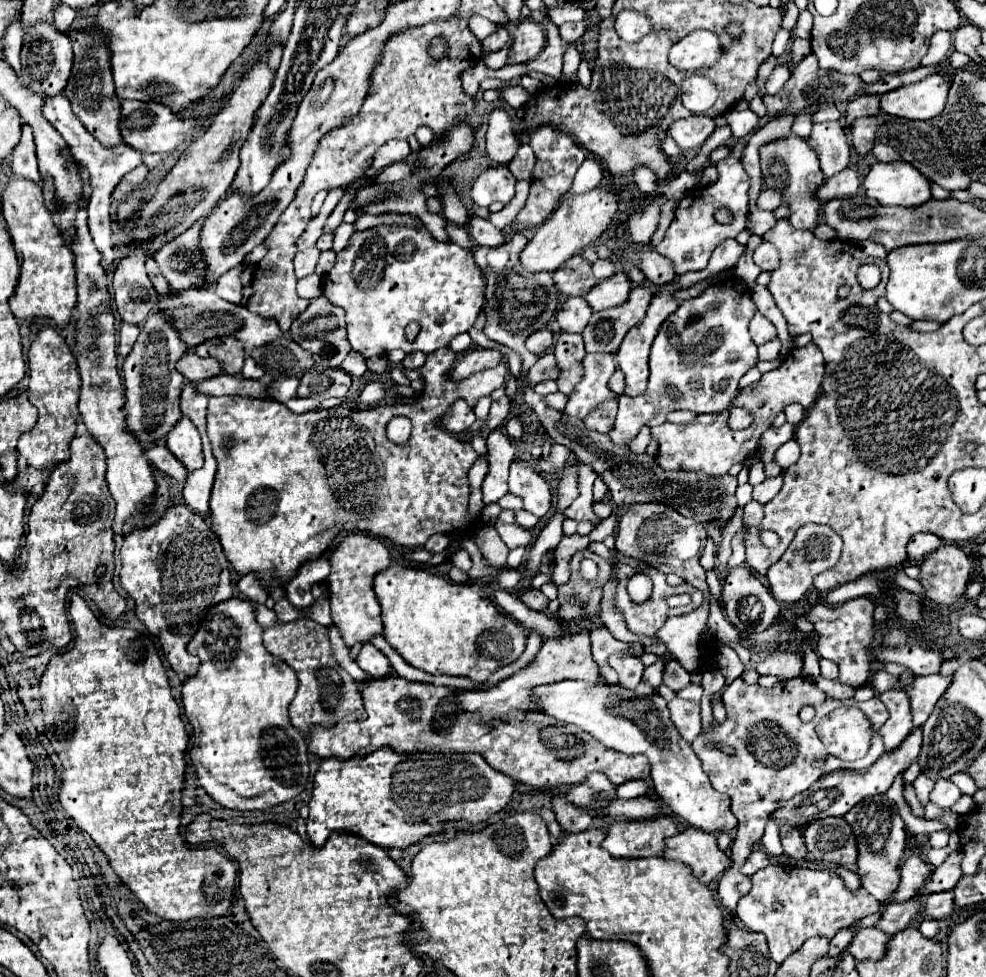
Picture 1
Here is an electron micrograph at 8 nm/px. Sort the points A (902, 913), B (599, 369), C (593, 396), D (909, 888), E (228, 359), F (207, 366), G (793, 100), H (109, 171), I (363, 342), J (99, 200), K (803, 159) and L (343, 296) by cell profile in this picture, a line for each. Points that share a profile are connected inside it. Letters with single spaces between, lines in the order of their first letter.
A
B C
D
E
F
G
H J
I L
K

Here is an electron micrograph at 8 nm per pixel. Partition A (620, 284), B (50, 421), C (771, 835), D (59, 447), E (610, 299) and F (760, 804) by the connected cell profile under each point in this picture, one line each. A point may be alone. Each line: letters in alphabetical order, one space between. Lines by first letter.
A E
B D
C
F

